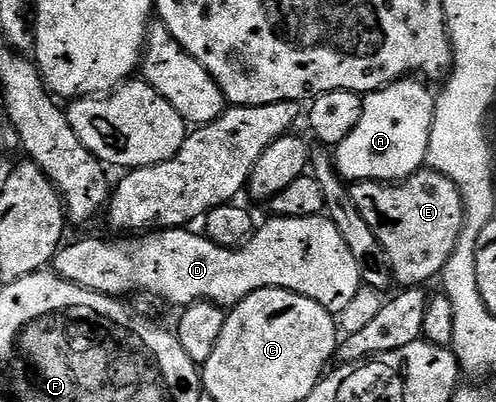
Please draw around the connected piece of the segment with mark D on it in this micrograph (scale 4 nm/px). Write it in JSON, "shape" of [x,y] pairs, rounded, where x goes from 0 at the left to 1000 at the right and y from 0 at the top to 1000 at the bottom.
{"shape":[[[657,535],[613,545],[546,537],[542,547],[538,560],[522,557],[504,582],[502,597],[478,617],[440,612],[405,577],[381,580],[385,572],[375,565],[302,575],[284,595],[238,595],[246,600],[173,590],[143,609],[127,607],[109,639],[105,669],[119,689],[153,704],[163,719],[230,741],[244,741],[250,734],[246,729],[294,726],[343,759],[359,759],[357,764],[373,764],[397,749],[425,749],[431,759],[470,764],[526,719],[579,719],[645,754],[645,764],[665,779],[690,781],[702,754],[718,741],[732,706],[726,664],[718,664],[718,642],[710,624],[702,624],[702,604],[694,604],[673,552]]]}

